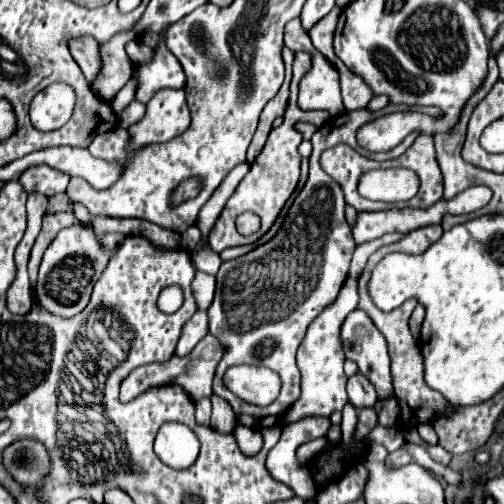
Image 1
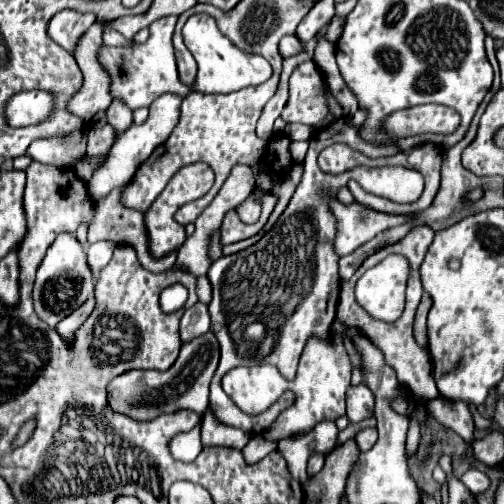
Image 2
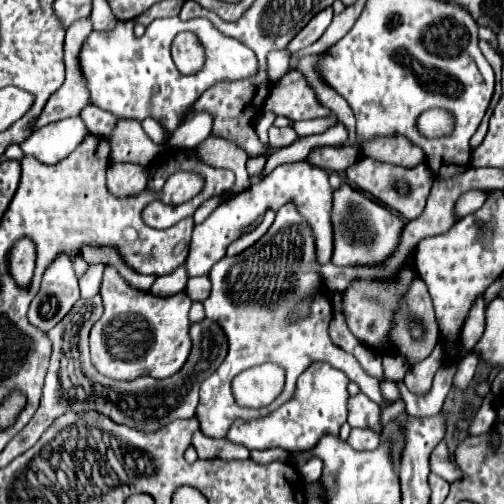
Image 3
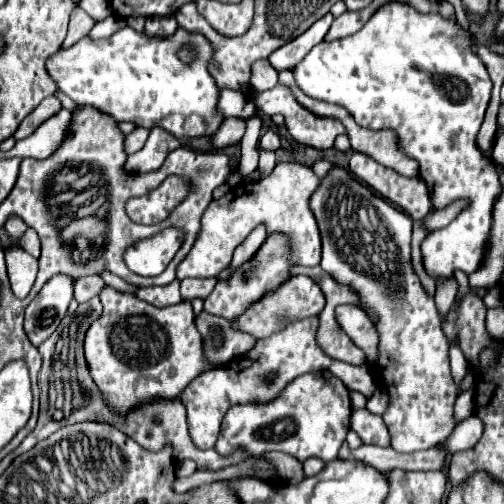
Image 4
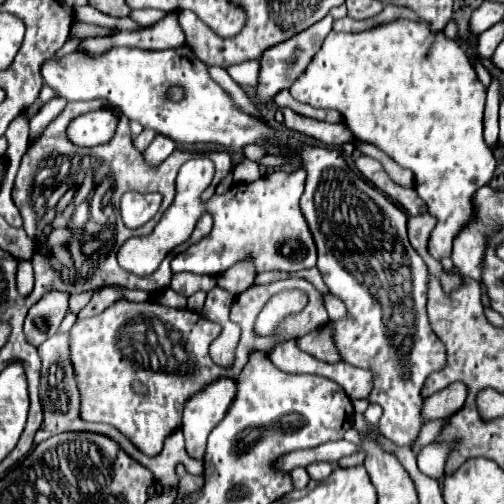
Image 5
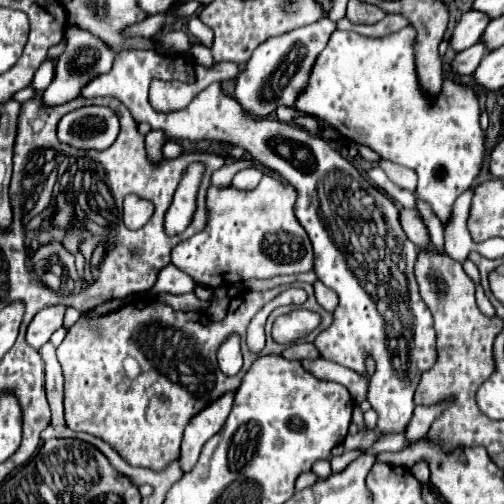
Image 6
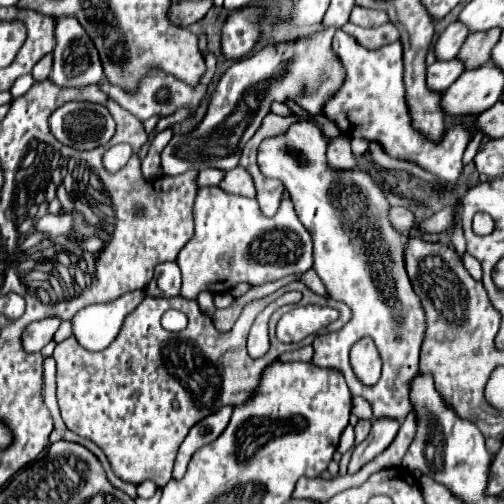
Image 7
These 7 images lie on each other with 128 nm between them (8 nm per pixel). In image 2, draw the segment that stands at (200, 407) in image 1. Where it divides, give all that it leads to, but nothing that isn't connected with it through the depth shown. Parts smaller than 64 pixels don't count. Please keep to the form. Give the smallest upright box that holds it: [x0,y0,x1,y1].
[168,422,202,462]

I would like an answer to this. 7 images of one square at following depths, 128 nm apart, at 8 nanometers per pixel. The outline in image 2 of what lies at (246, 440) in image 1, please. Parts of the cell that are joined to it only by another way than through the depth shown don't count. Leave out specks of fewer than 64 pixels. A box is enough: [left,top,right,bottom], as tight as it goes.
[242,436,276,464]

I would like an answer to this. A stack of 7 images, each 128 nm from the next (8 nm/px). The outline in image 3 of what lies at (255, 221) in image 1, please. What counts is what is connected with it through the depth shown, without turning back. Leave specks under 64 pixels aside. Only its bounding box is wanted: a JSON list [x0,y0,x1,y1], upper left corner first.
[188,162,332,276]

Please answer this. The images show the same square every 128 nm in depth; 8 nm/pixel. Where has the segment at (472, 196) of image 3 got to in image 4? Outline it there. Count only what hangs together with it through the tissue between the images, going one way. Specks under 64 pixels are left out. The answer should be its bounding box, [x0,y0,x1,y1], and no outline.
[424,200,468,230]

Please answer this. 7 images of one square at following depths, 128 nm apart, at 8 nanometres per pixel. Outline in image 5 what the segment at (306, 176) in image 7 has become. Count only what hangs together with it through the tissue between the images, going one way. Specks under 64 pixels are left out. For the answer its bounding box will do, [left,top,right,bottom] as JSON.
[42,46,446,448]

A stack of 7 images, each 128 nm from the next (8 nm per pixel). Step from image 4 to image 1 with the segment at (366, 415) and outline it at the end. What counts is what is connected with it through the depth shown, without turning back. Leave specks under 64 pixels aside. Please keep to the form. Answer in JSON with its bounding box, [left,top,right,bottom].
[348,372,377,408]

